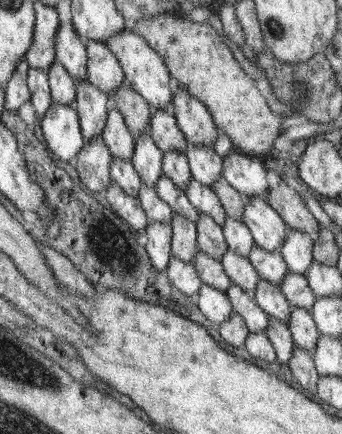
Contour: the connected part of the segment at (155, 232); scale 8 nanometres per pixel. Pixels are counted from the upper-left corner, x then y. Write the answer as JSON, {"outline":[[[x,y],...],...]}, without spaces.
{"outline":[[[149,222],[143,233],[147,236],[146,251],[158,271],[165,271],[171,260],[172,225]]]}

